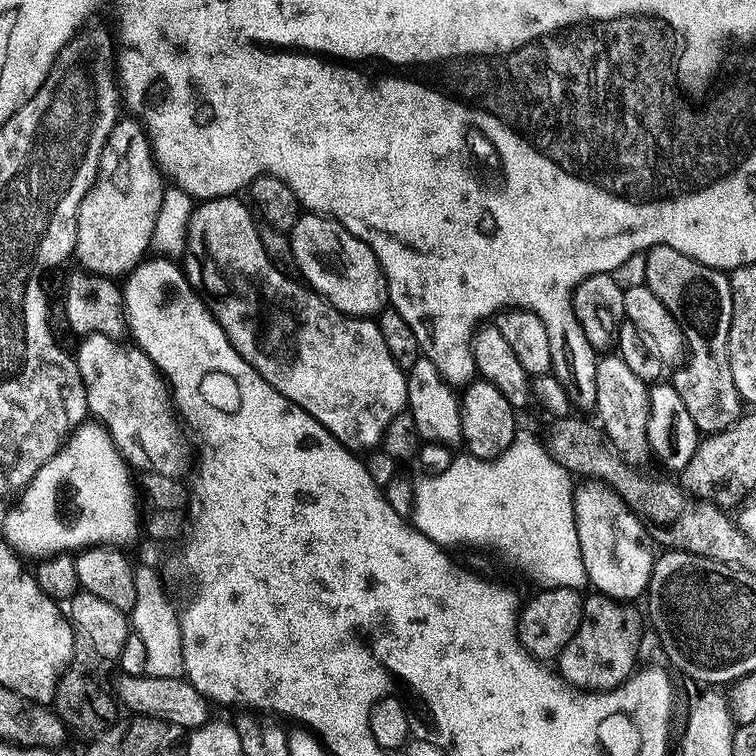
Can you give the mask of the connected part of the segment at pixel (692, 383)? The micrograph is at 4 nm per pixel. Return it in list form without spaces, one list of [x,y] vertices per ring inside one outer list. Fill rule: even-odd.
[[[700,344],[693,352],[691,349],[686,363],[673,372],[676,373],[670,376],[670,382],[674,390],[678,390],[678,398],[682,398],[690,418],[694,418],[697,432],[711,434],[734,426],[736,419],[742,415],[742,408],[740,408],[742,399],[734,386],[730,366],[723,355],[712,356],[711,350],[706,345]]]

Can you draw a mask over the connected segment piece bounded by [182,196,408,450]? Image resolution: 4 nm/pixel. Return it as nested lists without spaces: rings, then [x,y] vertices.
[[[219,196],[217,200],[205,200],[193,207],[192,217],[188,223],[186,250],[182,257],[184,275],[192,283],[192,291],[199,292],[204,297],[208,311],[220,323],[226,338],[234,346],[234,350],[238,350],[238,354],[242,354],[242,358],[246,358],[246,362],[250,362],[250,366],[254,366],[254,370],[258,370],[258,374],[262,374],[262,378],[266,378],[266,382],[270,382],[270,386],[274,386],[274,390],[278,390],[283,396],[290,398],[290,402],[302,406],[302,410],[306,410],[306,414],[310,414],[318,422],[322,422],[322,426],[326,426],[326,430],[330,430],[330,434],[334,434],[334,438],[338,438],[338,442],[342,442],[348,448],[361,450],[360,448],[372,448],[375,444],[377,447],[383,441],[386,426],[390,426],[390,422],[397,414],[405,411],[408,403],[408,378],[405,369],[400,368],[398,362],[394,362],[394,358],[390,358],[390,350],[386,350],[386,342],[382,342],[380,325],[375,319],[347,316],[346,313],[338,311],[334,305],[328,303],[318,293],[313,292],[299,279],[296,279],[297,281],[291,280],[284,273],[285,269],[277,266],[268,257],[262,246],[262,238],[258,238],[258,224],[254,219],[253,209],[245,201],[244,204],[236,196]]]

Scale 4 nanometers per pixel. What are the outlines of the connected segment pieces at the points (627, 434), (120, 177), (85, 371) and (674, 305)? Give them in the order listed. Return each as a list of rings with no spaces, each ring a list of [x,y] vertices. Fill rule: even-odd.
[[[604,354],[596,361],[596,381],[598,382],[598,394],[596,395],[595,415],[600,415],[598,419],[599,427],[603,428],[604,433],[614,442],[616,449],[624,455],[625,460],[632,466],[642,466],[650,460],[650,449],[648,446],[648,415],[652,409],[652,404],[648,400],[650,391],[649,385],[638,378],[626,366],[619,354]]]
[[[135,118],[127,119],[117,119],[115,126],[110,130],[96,171],[96,181],[90,186],[86,198],[82,198],[76,219],[74,256],[75,259],[80,259],[79,267],[97,276],[109,278],[123,277],[149,255],[154,234],[154,218],[158,218],[158,206],[162,206],[162,194],[166,187],[165,177],[156,165],[156,157],[152,155],[152,144],[143,124]]]
[[[89,332],[74,351],[74,359],[82,374],[82,382],[86,390],[88,411],[100,421],[112,435],[116,448],[124,455],[133,469],[141,468],[141,473],[157,472],[158,474],[183,477],[188,468],[188,448],[184,445],[184,436],[180,433],[180,424],[176,421],[176,412],[172,409],[174,396],[170,384],[156,363],[145,352],[132,346],[127,352],[120,345],[119,339],[106,336],[101,332]]]
[[[655,244],[646,252],[646,278],[650,291],[658,294],[662,306],[670,310],[685,329],[720,328],[726,330],[732,321],[732,282],[727,271],[702,266],[694,258],[674,250],[674,246]]]

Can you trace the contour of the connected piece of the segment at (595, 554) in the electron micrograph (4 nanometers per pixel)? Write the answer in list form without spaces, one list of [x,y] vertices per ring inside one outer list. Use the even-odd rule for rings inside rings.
[[[599,478],[577,483],[572,505],[589,585],[602,596],[614,597],[621,602],[639,601],[639,596],[641,599],[647,593],[654,559],[654,541],[645,521],[628,509],[611,485]]]

